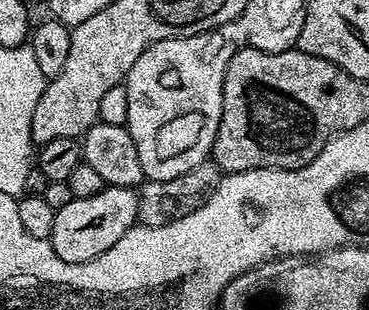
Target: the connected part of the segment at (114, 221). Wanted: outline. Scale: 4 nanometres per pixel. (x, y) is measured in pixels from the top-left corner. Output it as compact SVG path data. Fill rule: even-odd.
M104 186L101 194L93 194L93 198L73 198L69 206L61 206L55 210L51 245L57 258L65 262L89 262L105 254L109 246L117 246L121 234L134 228L138 219L139 193L136 189Z

